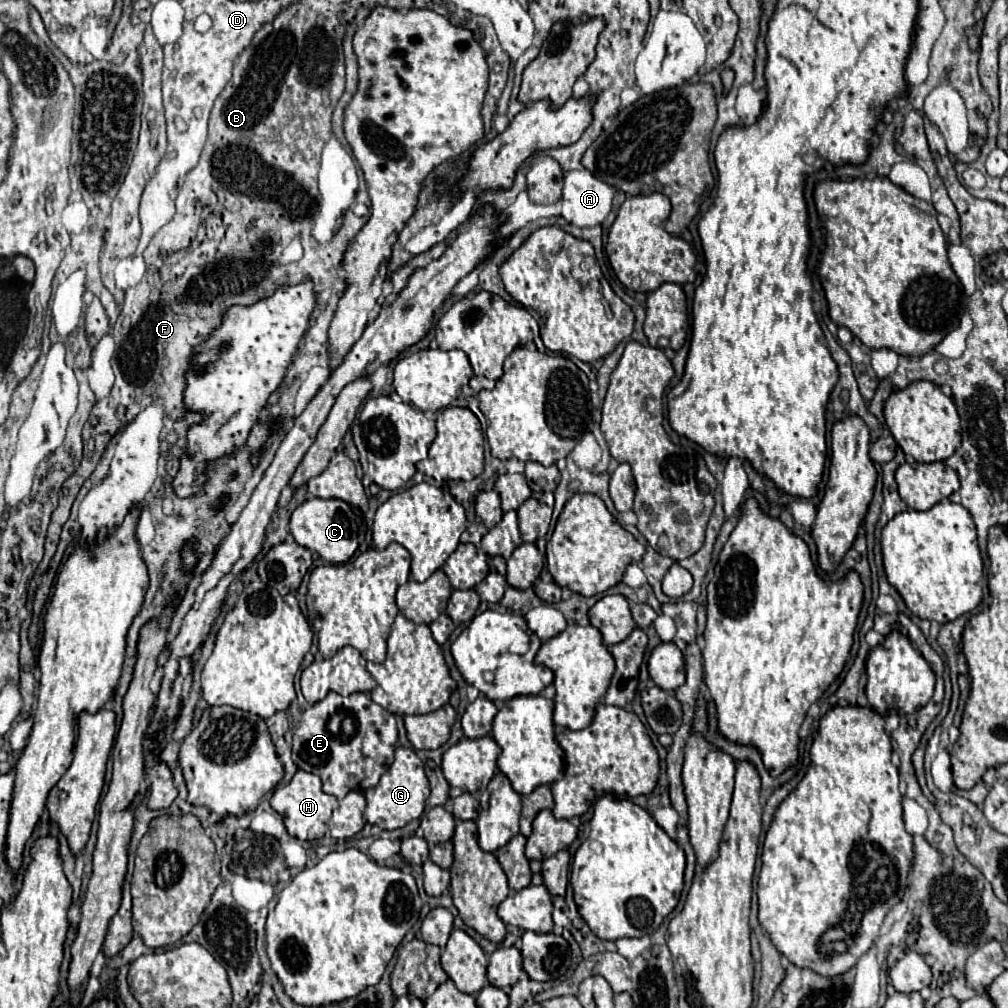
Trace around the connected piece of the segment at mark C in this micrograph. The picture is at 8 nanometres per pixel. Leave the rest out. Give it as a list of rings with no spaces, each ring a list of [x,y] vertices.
[[[312,498],[300,504],[290,518],[290,534],[294,540],[320,554],[322,560],[330,564],[342,564],[348,562],[358,550],[358,520],[356,512],[342,500],[322,500],[322,498]]]

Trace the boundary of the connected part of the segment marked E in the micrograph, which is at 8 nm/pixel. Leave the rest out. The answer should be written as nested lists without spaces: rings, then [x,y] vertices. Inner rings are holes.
[[[328,692],[328,696],[314,706],[310,706],[300,724],[294,730],[292,760],[298,768],[312,772],[322,778],[322,788],[326,794],[342,800],[348,792],[364,792],[378,784],[384,772],[394,762],[394,744],[398,740],[396,718],[382,706],[374,704],[368,694],[340,696]],[[342,724],[354,724],[354,732],[346,734]]]

